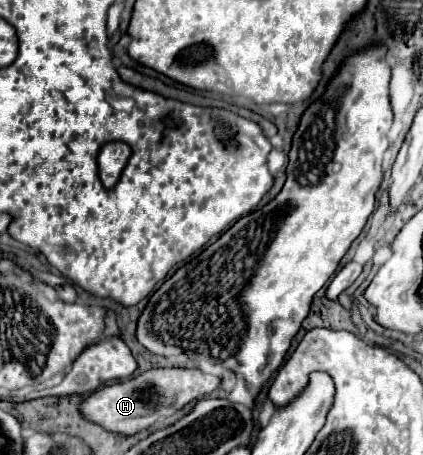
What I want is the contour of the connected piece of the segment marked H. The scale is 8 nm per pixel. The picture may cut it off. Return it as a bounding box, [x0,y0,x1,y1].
[81,368,221,434]

